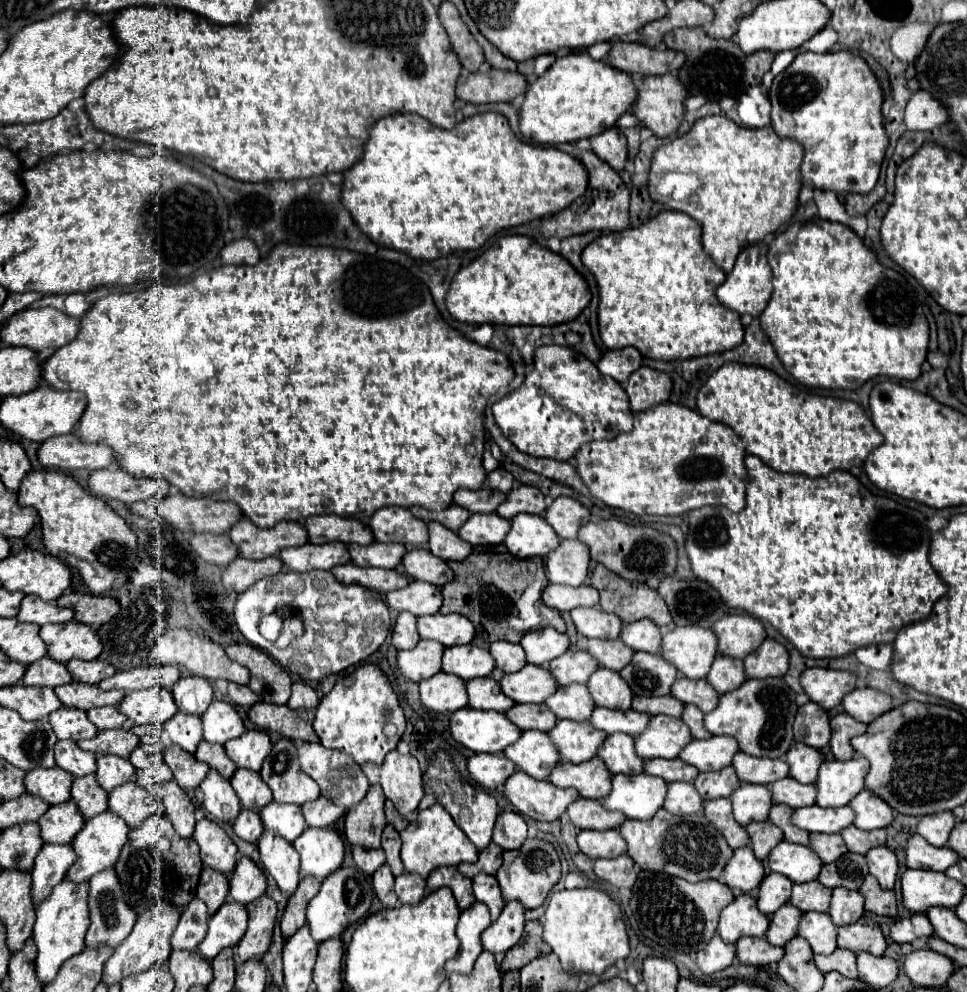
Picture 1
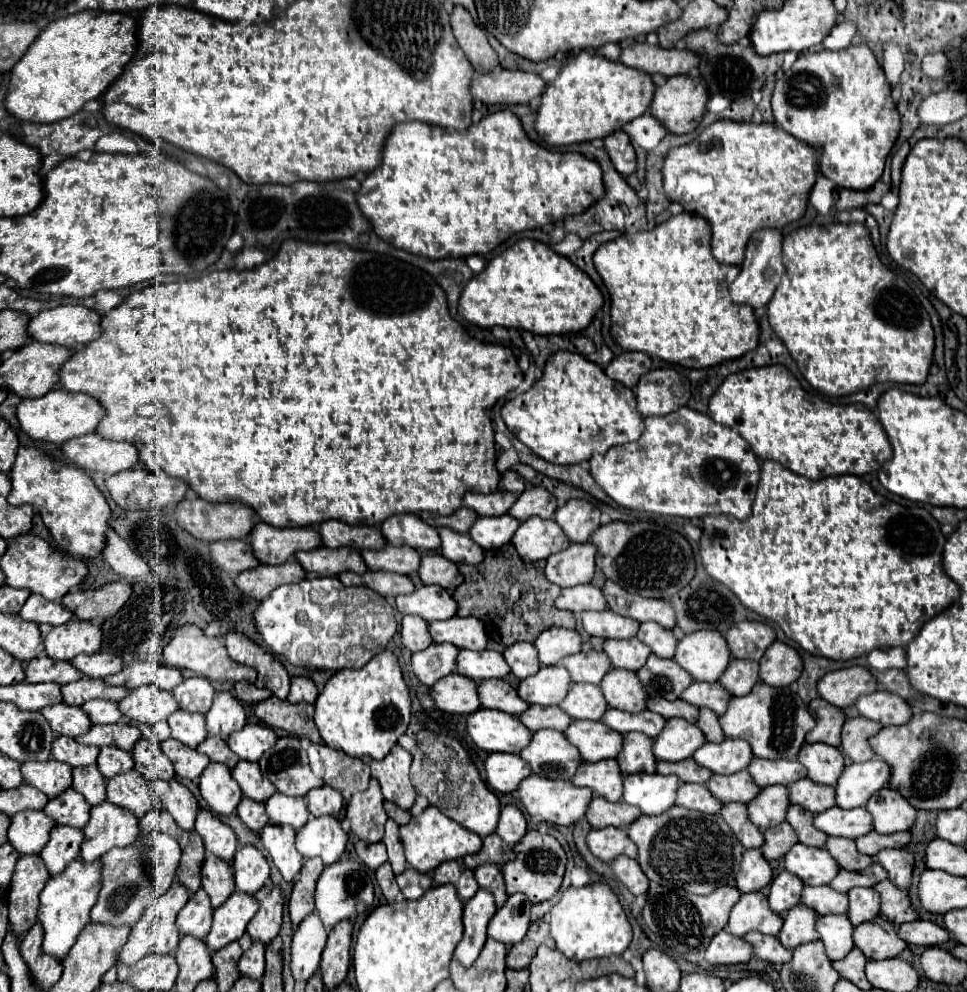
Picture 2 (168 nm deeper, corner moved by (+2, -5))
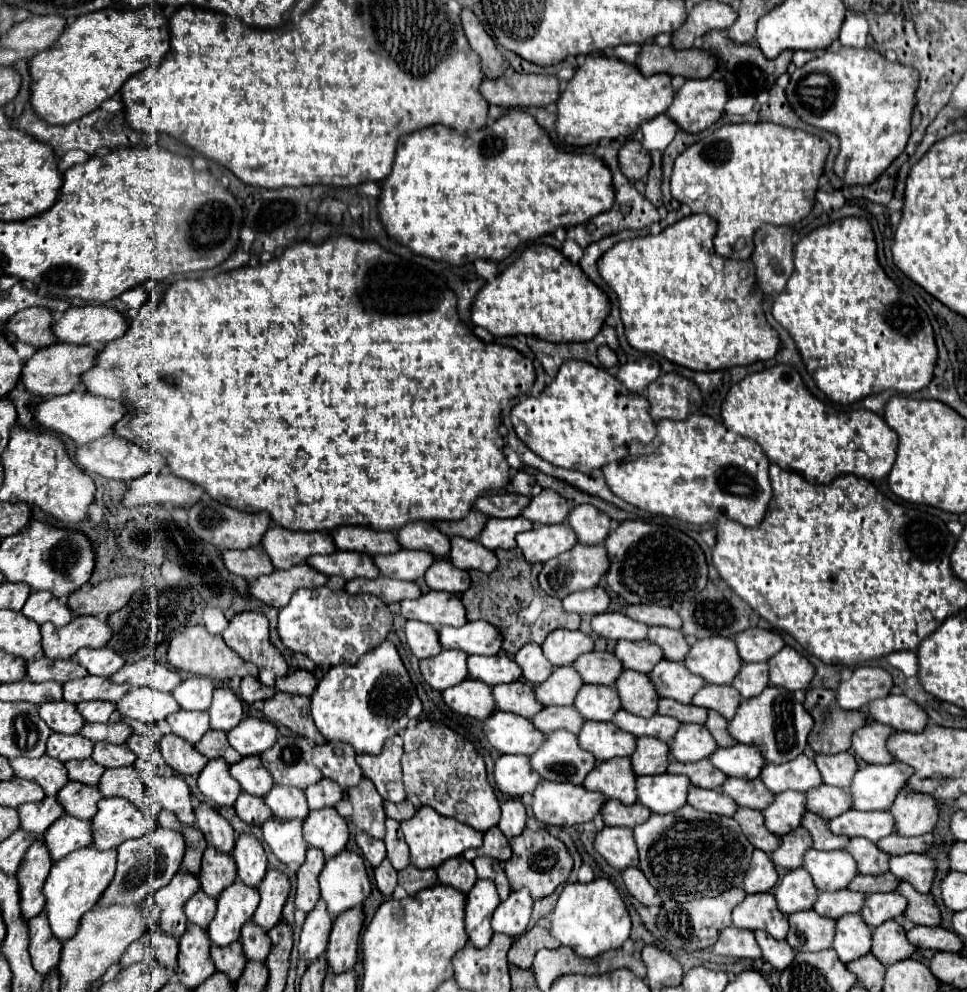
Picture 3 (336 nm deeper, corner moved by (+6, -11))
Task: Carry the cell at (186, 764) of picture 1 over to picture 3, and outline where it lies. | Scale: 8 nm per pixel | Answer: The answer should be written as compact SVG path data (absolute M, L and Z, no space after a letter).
M172 733L162 737L160 749L162 749L166 763L180 775L198 775L208 763L206 757L198 755L192 743L186 743L182 737L172 735Z

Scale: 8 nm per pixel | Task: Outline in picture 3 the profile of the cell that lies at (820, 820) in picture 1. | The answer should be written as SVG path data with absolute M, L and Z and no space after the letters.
M846 811L836 819L830 819L830 829L836 835L846 837L866 837L870 841L884 839L894 833L894 817L890 811Z

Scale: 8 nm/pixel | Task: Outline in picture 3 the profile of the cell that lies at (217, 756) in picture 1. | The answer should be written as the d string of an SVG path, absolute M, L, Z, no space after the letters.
M210 729L210 731L196 743L196 749L198 749L202 755L206 755L208 759L224 757L230 765L242 759L242 757L238 755L238 751L234 751L234 747L230 747L224 731L214 731L214 729Z

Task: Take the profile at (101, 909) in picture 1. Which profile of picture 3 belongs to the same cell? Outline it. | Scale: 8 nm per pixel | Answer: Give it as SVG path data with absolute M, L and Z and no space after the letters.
M156 827L152 833L148 833L142 839L142 847L138 851L138 839L128 839L118 847L118 867L116 867L116 875L110 883L110 887L104 891L100 903L102 905L112 905L112 903L126 903L126 905L140 905L150 893L154 893L156 889L164 887L170 883L170 879L178 873L182 857L184 857L184 839L182 833L178 831L170 831Z

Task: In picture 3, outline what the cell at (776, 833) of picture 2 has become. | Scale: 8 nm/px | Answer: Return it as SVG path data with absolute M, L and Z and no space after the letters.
M798 827L782 837L782 845L770 857L778 867L798 869L802 867L802 855L806 855L810 847L812 847L810 833L804 827Z

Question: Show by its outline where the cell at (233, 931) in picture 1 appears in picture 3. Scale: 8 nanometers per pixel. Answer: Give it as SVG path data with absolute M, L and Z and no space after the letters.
M234 881L222 895L218 895L218 911L208 927L212 945L224 947L240 939L240 929L252 919L260 903L258 889Z

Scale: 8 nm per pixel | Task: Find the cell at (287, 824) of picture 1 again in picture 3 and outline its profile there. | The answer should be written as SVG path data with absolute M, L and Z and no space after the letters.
M274 785L270 793L264 797L264 801L280 819L306 819L310 811L306 795L304 791L298 791L298 787Z

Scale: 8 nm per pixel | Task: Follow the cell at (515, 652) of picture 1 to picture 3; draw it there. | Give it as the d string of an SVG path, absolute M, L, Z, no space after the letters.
M526 643L516 655L516 663L524 671L524 679L548 679L554 671L554 665L544 657L538 643Z

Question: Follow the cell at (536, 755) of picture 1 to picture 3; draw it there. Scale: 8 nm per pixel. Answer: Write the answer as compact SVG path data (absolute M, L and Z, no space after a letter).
M562 729L550 733L546 743L530 757L532 769L538 771L542 779L574 785L582 785L596 763L594 755L580 747L578 735Z

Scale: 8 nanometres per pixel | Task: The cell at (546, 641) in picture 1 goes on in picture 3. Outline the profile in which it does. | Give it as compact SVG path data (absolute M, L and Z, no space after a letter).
M558 629L548 635L542 645L544 655L558 667L558 665L572 665L582 653L594 649L594 641L584 635L582 631Z

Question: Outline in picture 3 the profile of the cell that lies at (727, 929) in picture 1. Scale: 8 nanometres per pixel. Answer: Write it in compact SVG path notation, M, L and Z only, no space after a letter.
M770 891L746 895L746 899L734 909L732 921L736 927L752 931L764 929L774 939L784 939L788 933L788 917L778 911L778 903Z

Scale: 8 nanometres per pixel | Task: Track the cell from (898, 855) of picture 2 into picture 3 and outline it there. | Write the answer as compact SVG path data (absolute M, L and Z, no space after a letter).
M908 853L900 857L890 859L890 871L900 877L902 881L908 881L914 885L914 889L928 893L934 877L936 877L936 861L928 855Z

